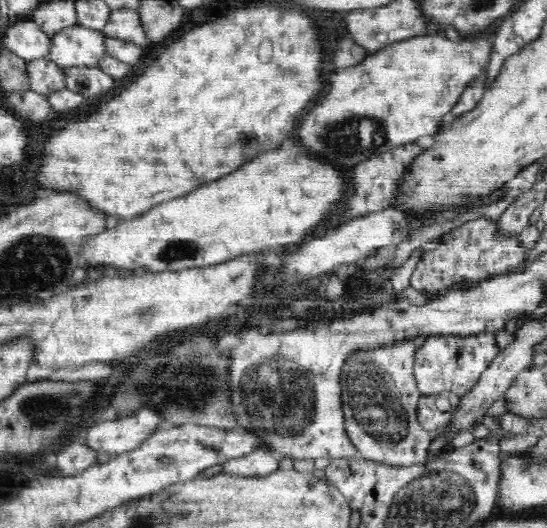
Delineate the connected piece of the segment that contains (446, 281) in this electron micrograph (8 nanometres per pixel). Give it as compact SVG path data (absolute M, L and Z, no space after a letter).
M474 219L474 221L466 221L458 227L454 227L452 231L440 235L435 239L438 247L432 250L426 250L420 253L420 261L416 263L416 268L409 279L409 286L413 287L418 293L424 295L438 295L438 293L446 292L450 287L458 285L458 283L480 283L486 279L494 278L502 274L511 274L528 259L528 251L524 247L524 243L520 241L520 234L504 234L501 224L496 219Z

